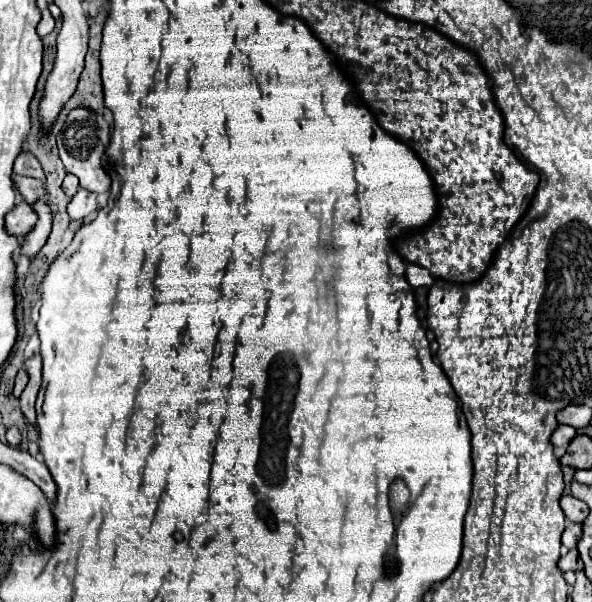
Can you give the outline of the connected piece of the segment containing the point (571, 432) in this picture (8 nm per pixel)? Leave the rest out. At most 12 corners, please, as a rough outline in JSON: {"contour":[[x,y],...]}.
{"contour":[[558,426],[552,434],[554,454],[559,459],[576,436],[576,428]]}

